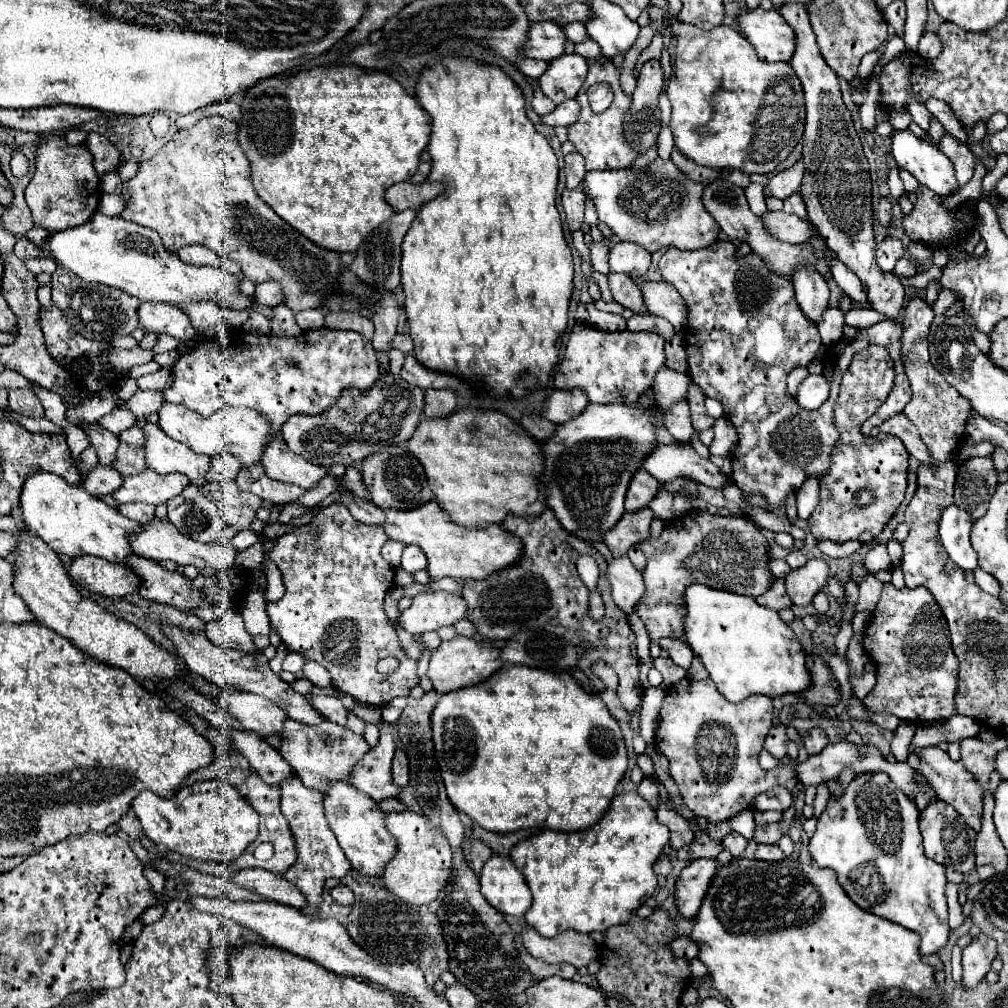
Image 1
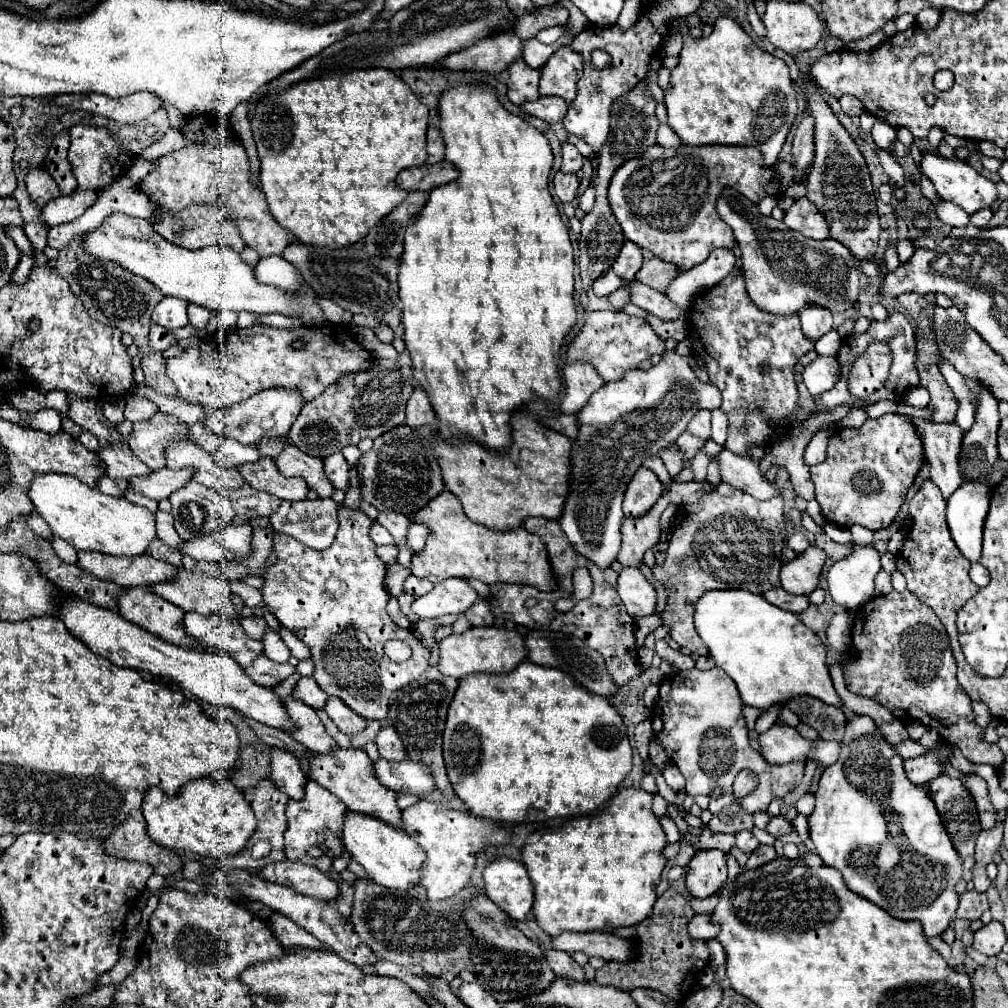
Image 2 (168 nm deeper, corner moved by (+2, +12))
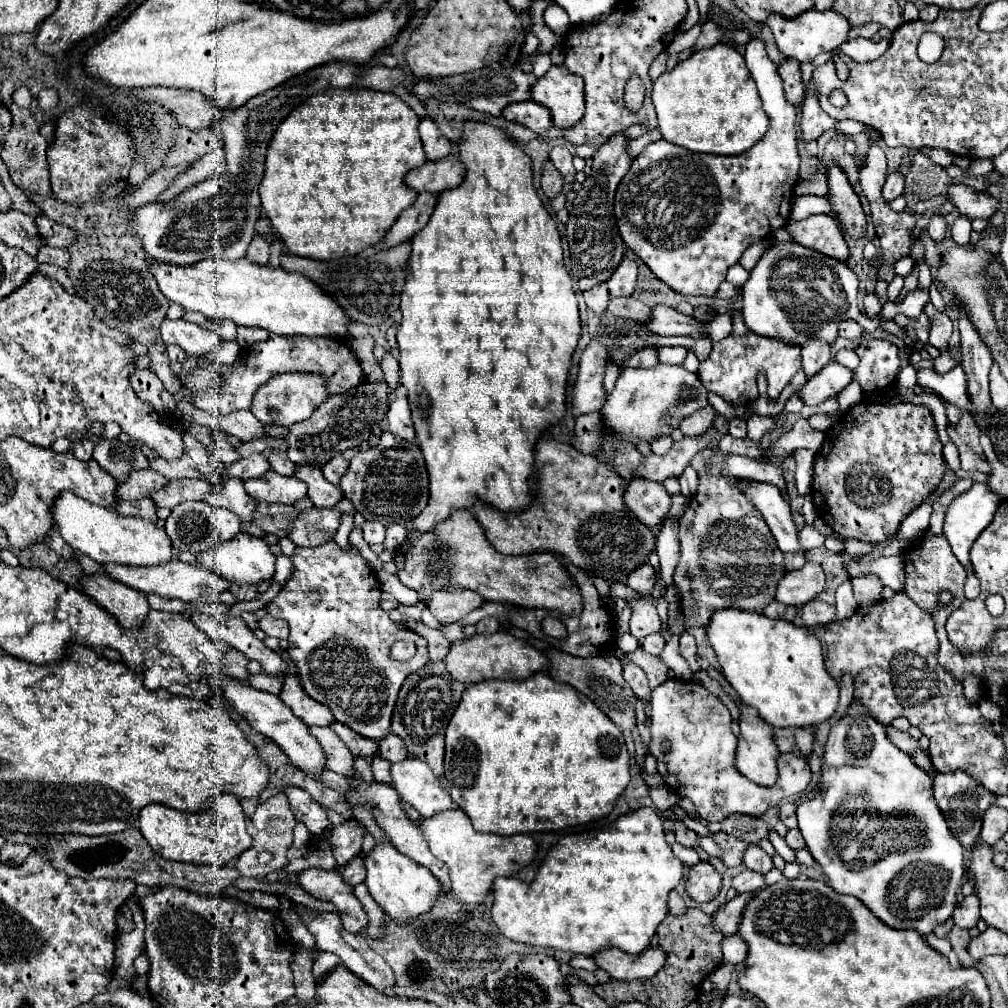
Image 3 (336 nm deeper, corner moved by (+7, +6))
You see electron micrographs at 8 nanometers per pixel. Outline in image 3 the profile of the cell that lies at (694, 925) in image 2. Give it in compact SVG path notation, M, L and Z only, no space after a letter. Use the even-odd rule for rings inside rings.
M736 894L732 900L728 900L724 906L720 906L710 918L712 928L724 936L730 936L736 932L736 920L740 920L740 908L744 908L744 900L748 900L750 894Z

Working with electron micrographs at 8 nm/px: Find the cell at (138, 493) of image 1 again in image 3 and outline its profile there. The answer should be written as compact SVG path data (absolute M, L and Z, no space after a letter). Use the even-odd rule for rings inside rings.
M184 478L172 480L164 488L150 494L156 506L160 508L174 508L184 500L204 500L204 494L210 492L210 482L204 478Z

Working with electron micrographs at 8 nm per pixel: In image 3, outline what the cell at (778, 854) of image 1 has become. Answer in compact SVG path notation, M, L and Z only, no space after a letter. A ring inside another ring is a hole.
M746 868L738 876L734 876L732 886L738 892L754 892L756 888L762 888L764 886L764 876L760 872L754 872L754 870L748 870Z

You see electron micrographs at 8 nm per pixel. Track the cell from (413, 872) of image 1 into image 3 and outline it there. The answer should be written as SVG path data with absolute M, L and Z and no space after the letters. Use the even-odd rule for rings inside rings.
M444 810L434 816L420 818L416 822L420 834L426 838L430 852L448 866L450 890L442 890L444 896L456 902L482 902L490 892L492 880L498 876L514 876L522 866L530 864L536 852L536 842L526 834L500 836L500 834L482 834L476 832L470 824L470 818L460 810Z

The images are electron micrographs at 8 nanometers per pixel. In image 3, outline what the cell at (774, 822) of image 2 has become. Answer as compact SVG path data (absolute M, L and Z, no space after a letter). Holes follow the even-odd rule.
M798 828L788 830L788 832L786 832L786 836L784 836L784 840L788 842L788 846L790 846L792 850L796 850L796 848L806 848L806 844L804 844L804 840L802 840L802 836L800 836L800 830L798 830Z

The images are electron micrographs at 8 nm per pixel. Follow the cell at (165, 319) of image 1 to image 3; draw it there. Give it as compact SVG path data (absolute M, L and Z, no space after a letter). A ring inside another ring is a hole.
M164 318L160 322L160 334L166 344L178 344L182 350L194 356L204 356L220 348L220 338L212 330L186 320Z

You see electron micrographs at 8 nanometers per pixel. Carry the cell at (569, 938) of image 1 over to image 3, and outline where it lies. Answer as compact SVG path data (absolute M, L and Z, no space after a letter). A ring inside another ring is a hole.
M620 948L600 950L592 956L598 968L606 970L616 980L638 980L652 978L660 966L664 966L664 950L662 948L646 948L640 954L628 954Z

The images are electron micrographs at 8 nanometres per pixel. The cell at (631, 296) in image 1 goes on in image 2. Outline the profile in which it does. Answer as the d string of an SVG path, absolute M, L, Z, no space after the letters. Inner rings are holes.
M629 282L631 288L631 302L643 310L647 310L649 314L661 318L661 320L679 320L683 318L683 310L677 310L677 306L673 306L673 302L669 302L669 298L641 282Z

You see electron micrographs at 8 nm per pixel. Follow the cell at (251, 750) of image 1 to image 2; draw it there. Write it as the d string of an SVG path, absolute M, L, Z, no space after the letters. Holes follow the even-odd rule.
M273 748L271 754L271 780L275 782L275 786L285 792L291 800L301 798L301 794L305 794L305 774L299 768L299 762L293 754Z

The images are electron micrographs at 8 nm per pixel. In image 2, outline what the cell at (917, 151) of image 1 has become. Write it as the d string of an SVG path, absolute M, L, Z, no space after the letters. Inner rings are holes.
M923 154L923 162L921 162L921 170L929 176L929 180L933 182L935 190L939 192L939 196L947 202L953 202L957 206L961 206L967 214L975 214L983 208L991 208L997 200L997 188L995 184L981 176L979 172L975 172L967 162L957 160L957 158L939 158L935 154Z

